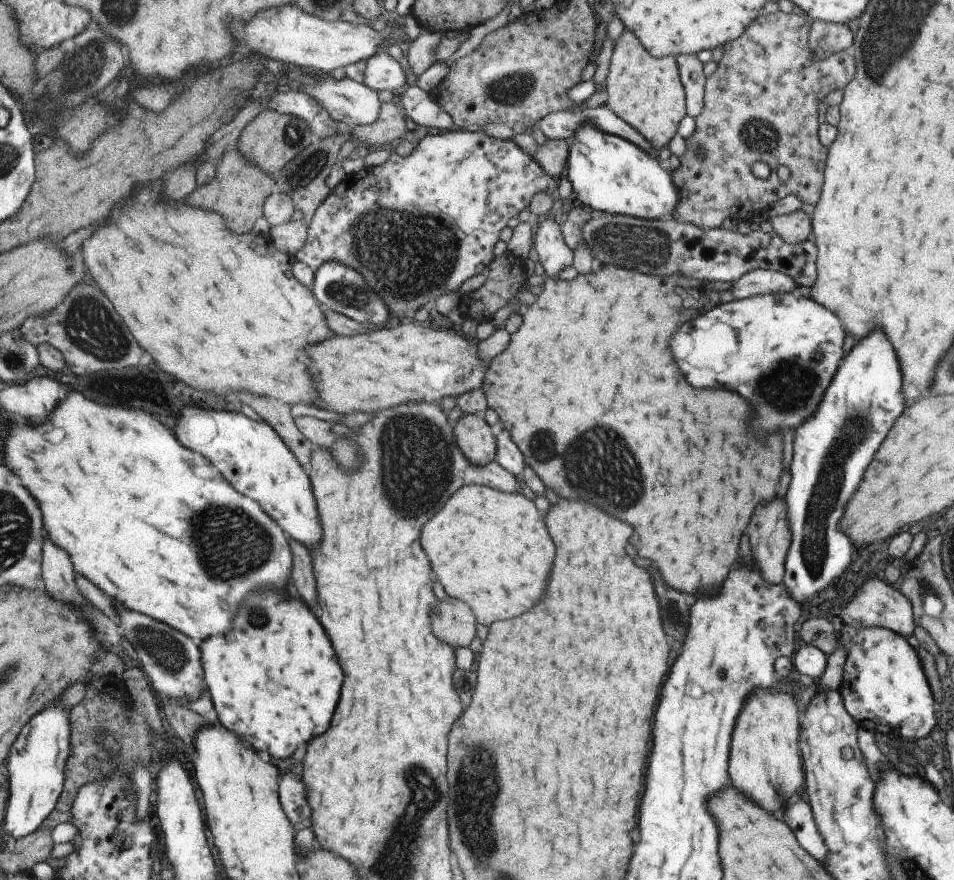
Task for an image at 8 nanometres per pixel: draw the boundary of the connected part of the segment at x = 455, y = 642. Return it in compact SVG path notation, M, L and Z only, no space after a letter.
M459 600L439 602L431 610L431 630L433 634L450 644L454 650L457 647L468 647L475 635L475 620L467 604Z

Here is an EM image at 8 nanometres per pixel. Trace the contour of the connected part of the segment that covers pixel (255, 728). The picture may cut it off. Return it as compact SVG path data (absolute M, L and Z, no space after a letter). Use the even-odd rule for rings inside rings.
M267 588L255 592L255 596L251 596L243 608L239 608L235 632L231 632L231 636L205 640L202 650L206 684L211 692L216 719L229 730L237 732L239 738L243 738L243 742L255 750L265 750L273 758L287 758L299 744L325 732L329 726L339 698L341 670L329 638L313 612L287 592L273 592Z

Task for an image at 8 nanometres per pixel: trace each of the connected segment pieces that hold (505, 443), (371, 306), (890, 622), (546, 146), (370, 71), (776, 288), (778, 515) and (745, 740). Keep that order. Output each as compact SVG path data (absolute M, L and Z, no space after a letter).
M487 410L487 418L493 420L491 428L495 430L494 439L496 440L496 453L494 461L504 470L511 474L521 473L523 470L524 460L521 452L515 446L515 443L510 437L509 431L499 426L499 420L497 416Z
M326 260L314 270L311 292L323 308L335 311L361 324L387 326L390 316L387 305L365 283L364 278L353 268L336 260Z
M877 578L867 580L867 582L863 582L863 590L857 588L852 596L853 598L850 598L841 609L841 622L847 623L849 627L853 628L860 626L888 628L905 638L912 634L915 626L912 606L900 590L891 587L891 584L885 580L877 580Z
M545 139L543 144L536 146L533 158L552 179L559 180L566 165L568 147L565 139Z
M379 47L378 51L366 58L362 76L361 84L376 93L380 90L399 93L413 82L401 70L397 61L388 55L385 47Z
M755 269L733 281L730 292L736 299L773 293L793 293L798 284L786 274L779 271Z
M771 498L767 504L755 508L747 534L751 542L751 554L759 562L761 576L765 582L781 582L783 562L789 550L789 528L785 516L785 500Z
M757 687L742 704L729 744L729 776L737 790L751 796L763 810L775 814L803 784L801 758L797 750L799 718L793 695Z

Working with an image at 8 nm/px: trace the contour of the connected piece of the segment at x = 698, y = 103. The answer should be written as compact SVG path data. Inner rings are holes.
M695 55L675 56L678 66L678 75L684 90L686 114L696 117L702 109L704 95L704 79L702 63Z

